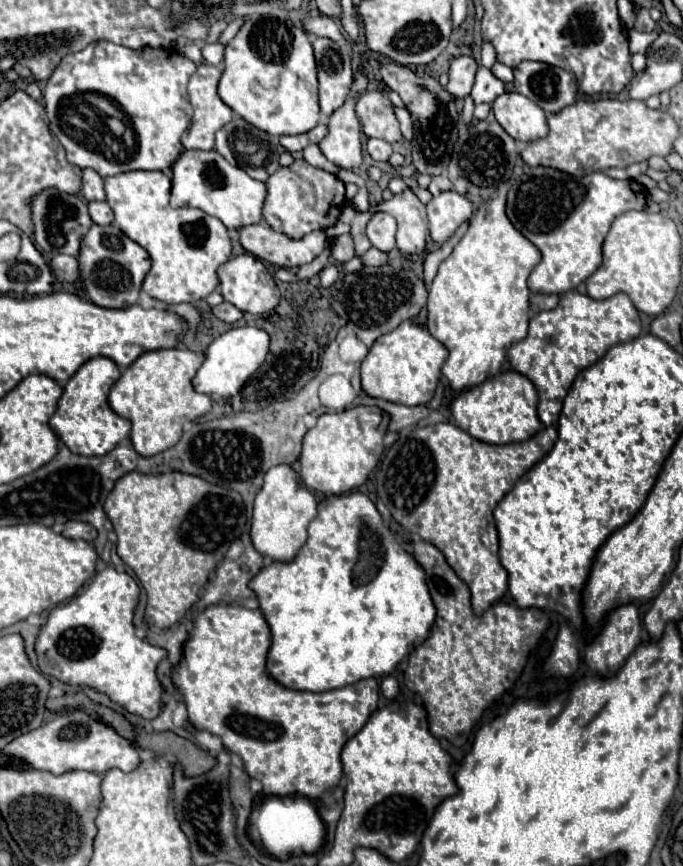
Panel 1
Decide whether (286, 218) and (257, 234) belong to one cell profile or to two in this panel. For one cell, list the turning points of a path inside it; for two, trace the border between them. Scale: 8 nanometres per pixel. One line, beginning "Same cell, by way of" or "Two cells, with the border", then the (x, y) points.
Two cells, with the border (263, 221), (275, 229), (275, 231), (285, 232), (285, 235), (296, 240), (301, 239), (307, 233), (311, 233), (311, 231), (325, 230)

